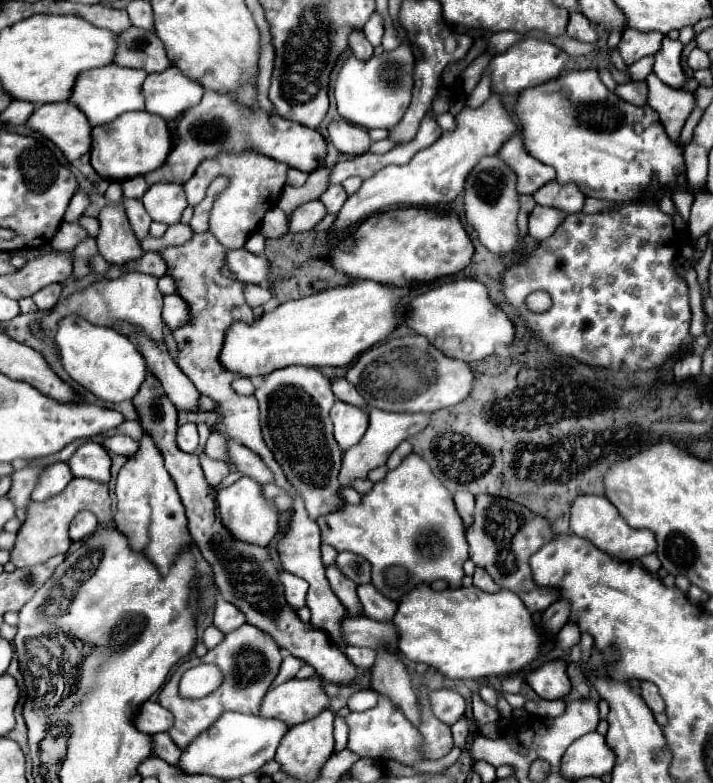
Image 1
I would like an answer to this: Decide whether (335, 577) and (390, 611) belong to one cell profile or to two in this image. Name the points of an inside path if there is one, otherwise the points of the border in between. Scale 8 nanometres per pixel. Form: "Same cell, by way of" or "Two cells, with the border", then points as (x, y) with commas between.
Two cells, with the border (357, 586), (357, 594), (360, 598), (360, 603), (363, 607), (363, 616)

